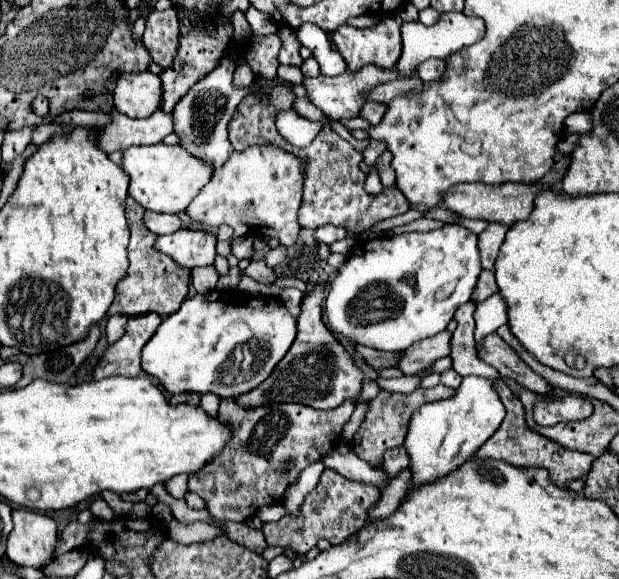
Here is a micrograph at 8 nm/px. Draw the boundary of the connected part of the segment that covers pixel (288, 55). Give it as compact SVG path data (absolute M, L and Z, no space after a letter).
M280 27L278 31L280 39L282 39L282 49L280 49L280 55L278 55L278 61L282 65L296 65L300 67L300 63L304 63L304 59L300 57L300 41L296 39L294 31L290 27Z

